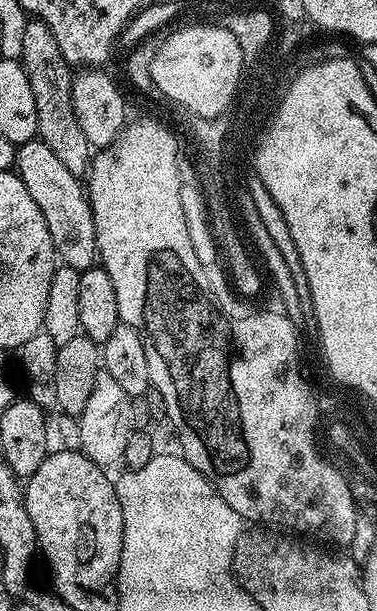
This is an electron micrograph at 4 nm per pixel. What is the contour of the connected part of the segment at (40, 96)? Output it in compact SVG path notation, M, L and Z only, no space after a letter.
M28 18L25 25L25 37L22 38L20 60L25 73L29 77L29 85L33 88L33 101L37 101L38 138L42 139L53 153L69 169L69 173L83 177L90 172L93 148L81 131L74 112L73 68L65 61L61 48L57 45L57 37L39 19Z

